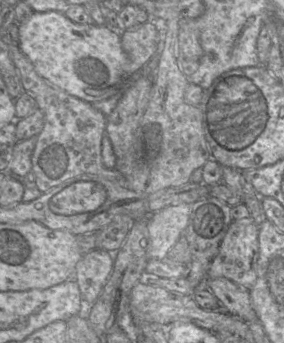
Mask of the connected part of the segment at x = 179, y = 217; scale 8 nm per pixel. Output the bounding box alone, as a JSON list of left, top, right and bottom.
[146,203,192,259]

